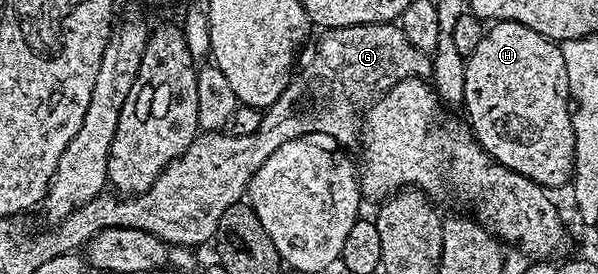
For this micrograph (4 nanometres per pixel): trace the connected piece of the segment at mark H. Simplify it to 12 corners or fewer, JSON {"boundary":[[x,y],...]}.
{"boundary":[[499,20],[465,57],[470,129],[545,189],[574,175],[559,45]]}

